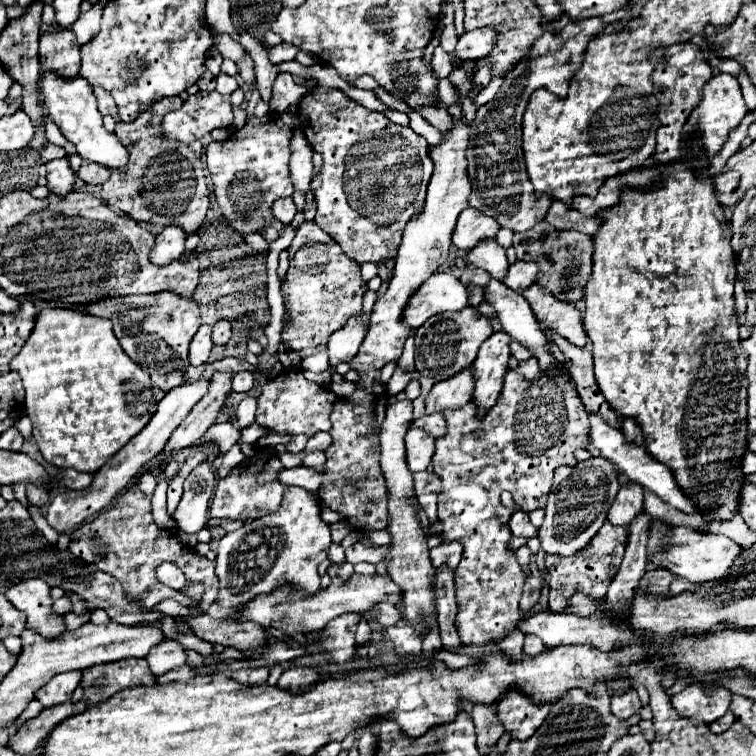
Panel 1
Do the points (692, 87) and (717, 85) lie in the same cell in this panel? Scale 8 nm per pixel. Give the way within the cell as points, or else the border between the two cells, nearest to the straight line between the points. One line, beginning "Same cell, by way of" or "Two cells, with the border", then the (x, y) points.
Two cells, with the border (684, 141), (684, 124), (688, 121), (689, 115), (694, 111), (694, 108), (700, 103), (706, 82), (713, 76)

